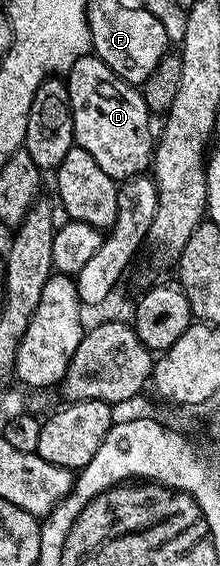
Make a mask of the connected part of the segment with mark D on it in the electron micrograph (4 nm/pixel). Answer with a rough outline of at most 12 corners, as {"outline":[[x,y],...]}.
{"outline":[[101,59],[66,71],[75,146],[110,178],[153,162],[142,93]]}

